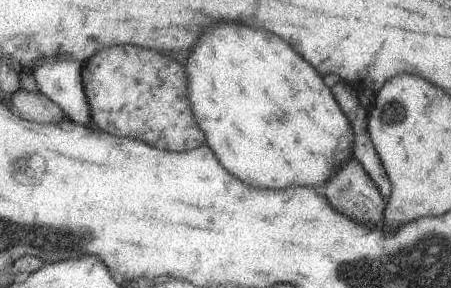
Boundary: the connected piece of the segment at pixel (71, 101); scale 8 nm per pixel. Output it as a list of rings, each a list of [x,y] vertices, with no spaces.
[[[54,56],[35,67],[32,76],[38,91],[60,105],[67,119],[87,125],[92,115],[83,85],[83,66],[77,59]]]

